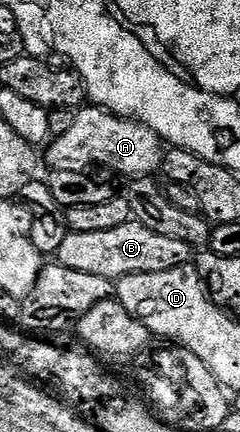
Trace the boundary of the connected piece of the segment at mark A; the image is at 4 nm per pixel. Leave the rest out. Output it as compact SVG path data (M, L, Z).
M84 106L75 112L73 127L66 134L54 137L45 151L45 164L51 170L85 172L99 167L120 172L123 178L134 178L155 176L162 169L165 145L156 132L141 122L114 116L103 108Z

